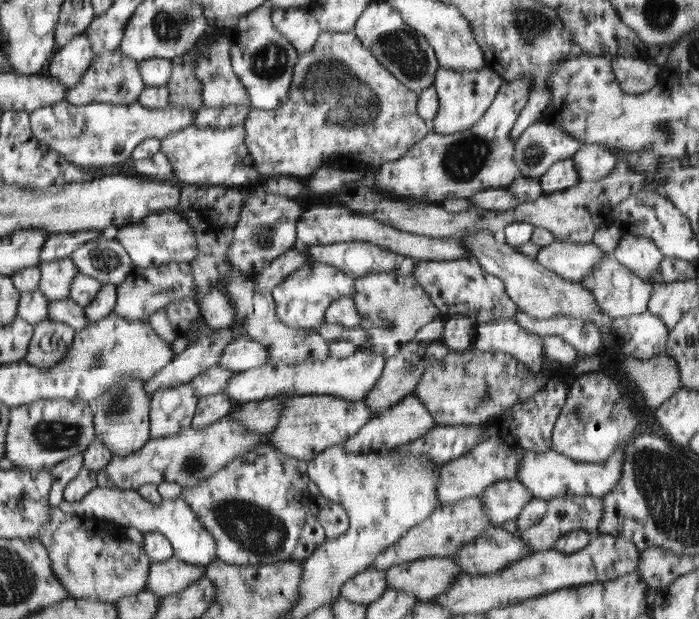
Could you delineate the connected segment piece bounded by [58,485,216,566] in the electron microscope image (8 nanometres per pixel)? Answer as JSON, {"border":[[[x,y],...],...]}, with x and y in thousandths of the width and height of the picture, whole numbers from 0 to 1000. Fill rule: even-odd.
{"border":[[[140,784],[122,798],[114,811],[90,808],[83,819],[97,834],[137,837],[150,843],[170,847],[177,853],[195,853],[205,863],[229,859],[240,869],[249,885],[249,900],[275,913],[300,913],[309,903],[309,876],[286,848],[283,837],[260,801],[252,808],[230,808],[227,814],[215,814],[196,790],[167,790]]]}

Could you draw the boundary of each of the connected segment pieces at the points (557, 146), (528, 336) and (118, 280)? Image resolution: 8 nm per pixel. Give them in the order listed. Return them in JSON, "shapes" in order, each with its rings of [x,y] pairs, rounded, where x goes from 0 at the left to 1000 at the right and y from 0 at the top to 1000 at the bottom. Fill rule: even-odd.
{"shapes":[[[[767,197],[758,202],[735,231],[735,258],[744,286],[771,294],[791,267],[827,247],[833,233],[813,220],[801,200]]],[[[737,512],[682,519],[674,564],[690,569],[718,567],[737,574],[763,601],[773,603],[778,588],[778,554],[773,541],[758,538]]],[[[140,383],[132,389],[123,389],[100,415],[103,423],[114,433],[114,441],[142,451],[147,460],[172,460],[192,433],[187,414],[166,384],[149,388],[146,383]]]]}

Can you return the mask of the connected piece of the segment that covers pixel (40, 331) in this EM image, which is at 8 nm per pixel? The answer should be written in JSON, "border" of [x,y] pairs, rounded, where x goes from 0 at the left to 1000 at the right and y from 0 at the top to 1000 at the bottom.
{"border":[[[67,514],[50,525],[49,543],[37,582],[52,595],[74,595],[96,577],[109,544],[107,528]]]}

